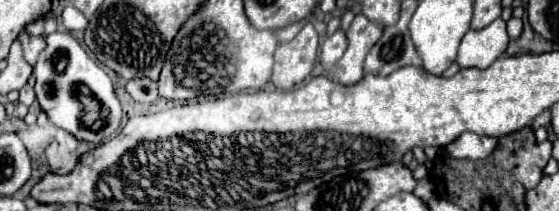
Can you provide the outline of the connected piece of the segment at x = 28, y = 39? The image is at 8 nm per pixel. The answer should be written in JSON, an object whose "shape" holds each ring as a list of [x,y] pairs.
{"shape":[[[21,33],[17,39],[19,39],[19,41],[21,41],[21,45],[23,45],[25,61],[27,61],[27,63],[31,63],[31,65],[35,65],[35,61],[37,61],[39,53],[45,49],[45,41],[43,41],[43,37],[33,37],[33,35]]]}

